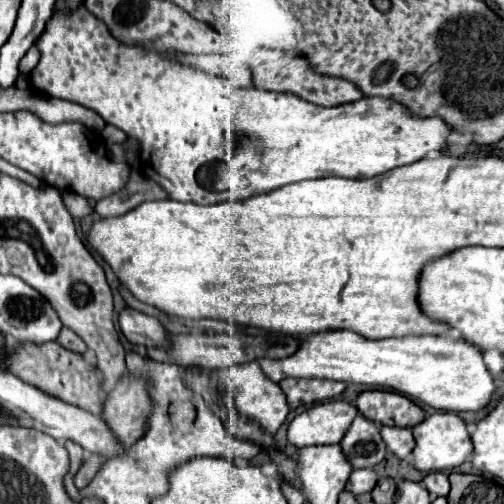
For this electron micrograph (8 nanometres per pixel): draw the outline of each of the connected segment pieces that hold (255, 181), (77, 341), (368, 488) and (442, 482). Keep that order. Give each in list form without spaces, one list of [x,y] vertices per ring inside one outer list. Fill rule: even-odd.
[[[80,6],[80,12],[76,16],[68,16],[68,20],[60,20],[60,16],[52,16],[50,22],[46,24],[44,34],[36,42],[40,50],[40,62],[30,74],[30,84],[54,98],[64,98],[68,102],[76,102],[80,106],[86,106],[100,114],[104,122],[118,126],[128,134],[128,138],[136,138],[140,142],[140,154],[142,154],[142,166],[146,168],[146,176],[150,176],[156,184],[160,184],[166,192],[168,198],[180,200],[180,202],[196,202],[196,204],[218,204],[218,202],[240,202],[250,196],[266,194],[272,190],[278,190],[290,182],[300,182],[306,178],[326,178],[326,176],[344,176],[344,178],[370,178],[384,174],[396,166],[412,164],[420,158],[424,158],[428,152],[442,152],[446,148],[446,136],[452,132],[440,118],[418,118],[408,112],[408,108],[400,108],[400,104],[384,98],[362,98],[356,102],[348,102],[344,106],[334,106],[334,108],[324,108],[324,106],[314,106],[294,94],[278,94],[278,92],[266,92],[258,88],[234,88],[230,80],[218,78],[218,76],[206,76],[204,72],[192,72],[192,68],[176,68],[174,64],[164,64],[160,56],[166,56],[164,52],[140,52],[140,48],[124,48],[122,44],[116,44],[112,36],[108,36],[108,30],[100,20],[94,20],[94,16]]]
[[[62,328],[62,330],[60,330],[60,336],[56,338],[56,342],[58,342],[60,346],[66,346],[68,350],[78,352],[78,354],[84,354],[84,352],[88,350],[86,344],[84,344],[84,340],[82,340],[80,336],[76,336],[76,332],[72,332],[70,328]]]
[[[354,470],[346,482],[346,490],[354,496],[364,494],[364,492],[372,492],[372,488],[376,486],[378,476],[374,470]]]
[[[430,472],[430,474],[426,474],[426,478],[424,478],[422,482],[424,482],[424,486],[428,488],[428,492],[432,494],[432,498],[436,498],[436,496],[446,496],[448,490],[450,490],[448,474],[444,474],[444,472]]]

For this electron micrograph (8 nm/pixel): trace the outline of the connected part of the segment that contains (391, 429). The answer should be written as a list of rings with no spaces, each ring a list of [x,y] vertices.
[[[382,426],[380,436],[388,448],[388,452],[396,454],[398,458],[408,458],[412,452],[412,432],[410,428],[398,428],[398,426]]]

